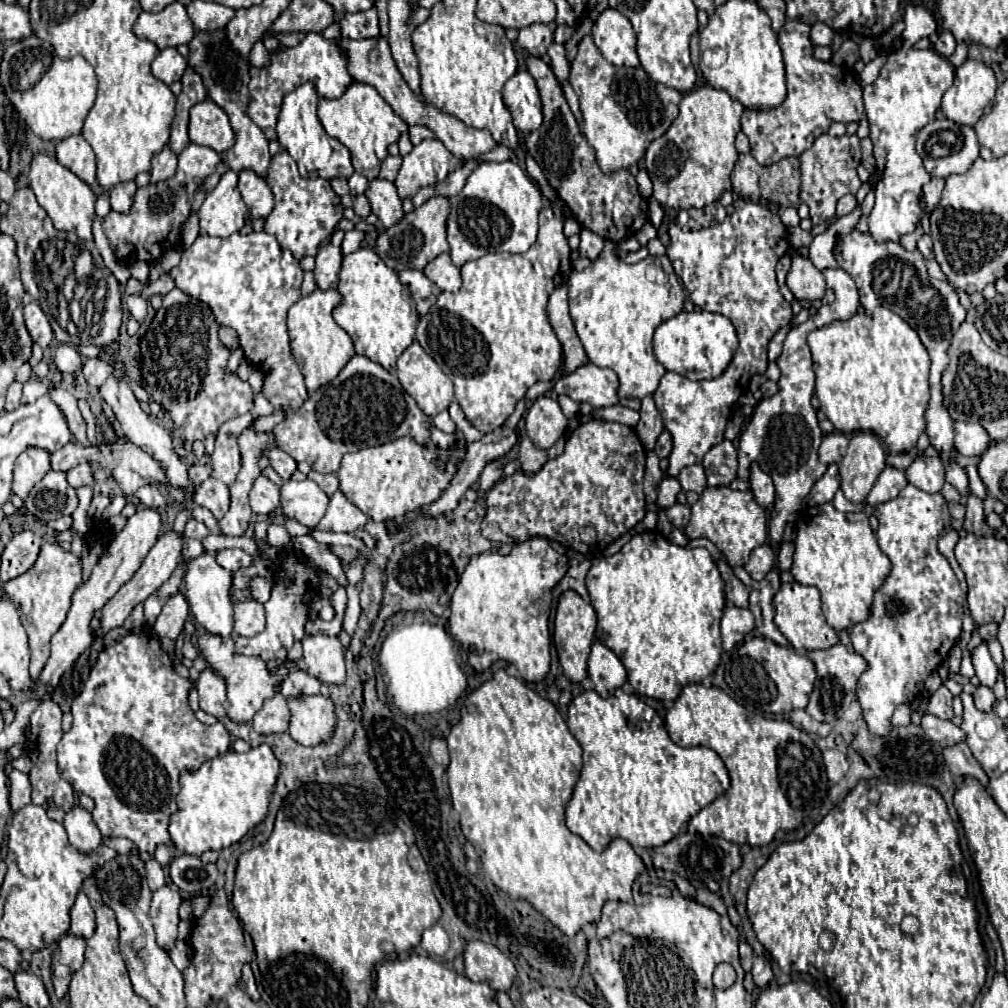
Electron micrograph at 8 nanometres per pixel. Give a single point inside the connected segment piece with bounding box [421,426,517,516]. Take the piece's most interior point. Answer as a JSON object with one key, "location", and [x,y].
{"location":[492,446]}

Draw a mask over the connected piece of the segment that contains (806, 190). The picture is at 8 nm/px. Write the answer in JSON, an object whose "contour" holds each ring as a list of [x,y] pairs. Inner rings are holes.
{"contour":[[[821,134],[809,150],[799,156],[799,172],[801,172],[801,190],[799,198],[809,206],[809,214],[813,224],[821,224],[835,214],[835,204],[845,194],[857,194],[861,188],[861,180],[857,176],[857,166],[861,162],[859,138],[841,136],[833,138],[829,134]]]}

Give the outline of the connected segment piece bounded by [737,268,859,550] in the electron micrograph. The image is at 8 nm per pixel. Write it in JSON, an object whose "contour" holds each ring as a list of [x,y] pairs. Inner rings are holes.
{"contour":[[[825,268],[821,270],[823,276],[827,276],[827,286],[835,292],[835,302],[821,306],[813,316],[807,318],[807,322],[795,326],[783,344],[783,352],[777,360],[777,366],[781,368],[779,378],[779,392],[771,398],[765,398],[755,408],[751,422],[747,424],[745,432],[739,440],[739,472],[737,476],[747,480],[749,478],[749,464],[757,462],[763,472],[767,472],[775,484],[775,508],[769,522],[769,546],[773,550],[779,548],[783,540],[783,530],[789,520],[795,520],[801,508],[801,500],[809,494],[811,486],[827,472],[827,466],[819,464],[817,460],[817,448],[821,444],[821,428],[817,424],[817,414],[811,406],[811,396],[815,390],[815,372],[813,362],[809,360],[809,346],[807,336],[823,328],[835,320],[847,320],[857,312],[859,306],[859,292],[851,276],[843,270]]]}

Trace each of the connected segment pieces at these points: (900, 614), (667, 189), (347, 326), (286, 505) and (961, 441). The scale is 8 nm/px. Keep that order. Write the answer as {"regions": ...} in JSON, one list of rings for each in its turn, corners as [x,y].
{"regions":[[[[907,484],[897,498],[873,506],[873,516],[879,520],[879,546],[891,560],[891,572],[873,596],[871,614],[867,620],[851,628],[851,642],[857,654],[867,662],[867,670],[857,684],[857,700],[863,708],[863,718],[869,730],[877,736],[891,732],[891,714],[903,702],[913,702],[923,690],[927,676],[947,660],[949,650],[957,644],[963,620],[963,590],[943,554],[937,550],[937,540],[943,528],[951,526],[951,514],[941,494],[929,494],[913,484]]],[[[709,84],[697,86],[683,94],[679,102],[679,116],[669,130],[651,142],[645,154],[645,168],[653,182],[653,198],[667,208],[689,210],[703,208],[719,200],[721,192],[731,190],[731,170],[737,162],[733,146],[745,106],[733,100],[725,90]]],[[[359,248],[357,252],[347,254],[339,278],[337,290],[343,296],[343,304],[333,310],[335,322],[351,336],[357,354],[371,358],[393,374],[397,358],[415,338],[419,316],[411,308],[411,290],[399,282],[397,272],[371,248]]],[[[305,478],[301,482],[287,480],[281,486],[283,514],[295,518],[307,528],[313,528],[319,524],[319,520],[325,516],[327,504],[329,504],[327,494],[311,478]]],[[[955,422],[955,450],[963,456],[977,456],[989,446],[989,436],[983,426],[973,422]]]]}

